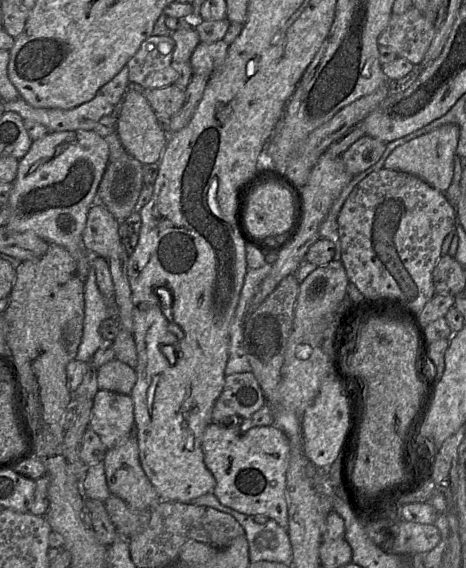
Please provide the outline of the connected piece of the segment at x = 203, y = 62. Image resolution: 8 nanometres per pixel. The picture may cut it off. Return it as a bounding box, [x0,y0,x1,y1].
[190,39,229,76]

